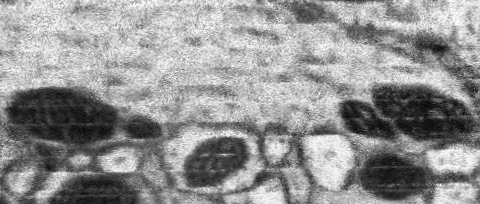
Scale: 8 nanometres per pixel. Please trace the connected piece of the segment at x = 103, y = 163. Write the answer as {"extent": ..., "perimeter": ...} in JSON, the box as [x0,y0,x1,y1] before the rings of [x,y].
{"extent":[95,144,147,175],"perimeter":[[[117,144],[95,154],[95,168],[110,175],[136,174],[147,150],[135,148],[131,144]]]}

